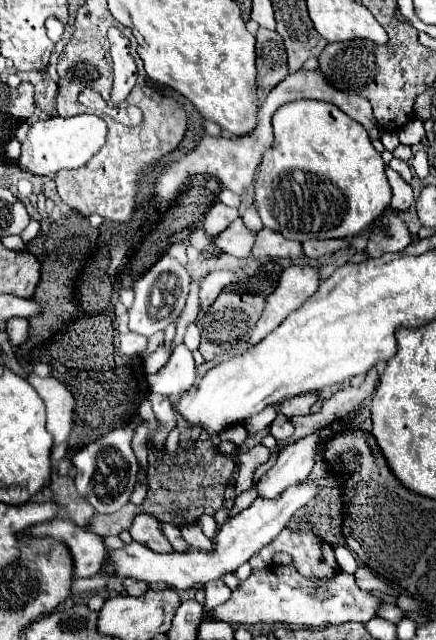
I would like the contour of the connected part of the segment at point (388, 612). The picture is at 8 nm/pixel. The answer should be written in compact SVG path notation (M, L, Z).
M381 603L379 609L377 609L377 615L383 617L383 619L387 619L387 621L391 621L391 623L397 623L397 621L403 619L401 609L397 605L389 605L389 603Z

